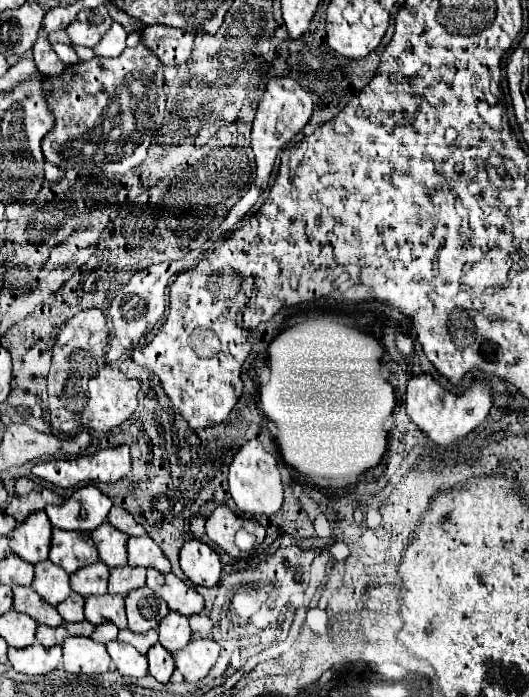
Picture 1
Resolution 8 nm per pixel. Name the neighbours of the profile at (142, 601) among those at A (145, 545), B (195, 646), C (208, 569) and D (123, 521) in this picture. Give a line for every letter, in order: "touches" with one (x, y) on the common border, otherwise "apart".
A: apart
B: apart
C: apart
D: apart

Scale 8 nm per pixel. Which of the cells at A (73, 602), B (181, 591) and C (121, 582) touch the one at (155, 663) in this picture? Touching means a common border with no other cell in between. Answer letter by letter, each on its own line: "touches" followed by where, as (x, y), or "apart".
A: apart
B: apart
C: apart

